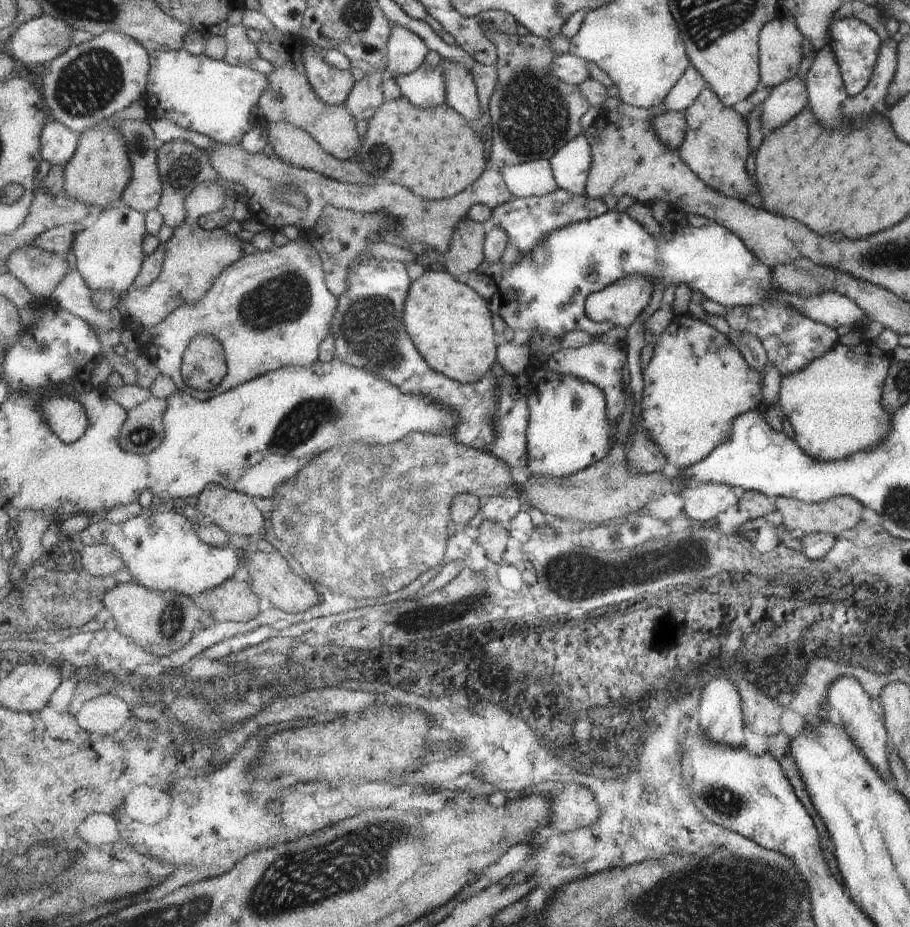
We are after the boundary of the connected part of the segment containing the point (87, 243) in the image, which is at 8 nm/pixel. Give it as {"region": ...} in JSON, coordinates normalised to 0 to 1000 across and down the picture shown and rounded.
{"region":[[[130,219],[129,222],[114,227],[109,235],[89,249],[84,256],[80,274],[86,292],[91,297],[96,309],[102,315],[122,313],[135,320],[146,312],[148,302],[156,292],[160,274],[157,270],[162,257],[160,232],[144,222]]]}

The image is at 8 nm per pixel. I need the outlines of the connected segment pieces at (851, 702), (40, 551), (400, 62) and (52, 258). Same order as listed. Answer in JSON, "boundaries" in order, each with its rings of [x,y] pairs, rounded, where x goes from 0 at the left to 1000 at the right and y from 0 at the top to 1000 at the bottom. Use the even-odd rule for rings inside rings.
{"boundaries":[[[[920,731],[918,736],[913,736],[913,740],[910,741],[908,746],[908,755],[911,764],[918,764],[924,773],[924,781],[929,792],[933,794],[935,800],[940,800],[944,811],[953,818],[953,822],[957,822],[957,825],[970,839],[970,841],[978,845],[977,826],[975,826],[975,811],[977,807],[976,796],[974,794],[969,772],[962,770],[956,764],[957,753],[951,749],[951,744],[944,740],[942,734],[937,731]]],[[[47,550],[22,551],[21,571],[15,575],[20,585],[20,593],[13,606],[19,607],[25,618],[32,617],[36,608],[51,595],[45,587],[45,576],[65,560],[65,557],[58,557],[56,552],[47,552]]],[[[444,28],[431,29],[429,45],[426,47],[426,67],[424,78],[433,85],[458,78],[467,60],[471,58],[471,50],[465,41],[458,39]]],[[[37,263],[19,270],[8,280],[13,294],[38,319],[52,323],[76,296],[71,277],[45,270]]]]}

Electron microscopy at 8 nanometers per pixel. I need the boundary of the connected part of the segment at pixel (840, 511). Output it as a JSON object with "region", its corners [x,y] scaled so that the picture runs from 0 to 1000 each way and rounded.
{"region":[[[860,535],[849,536],[848,538],[852,550],[856,550],[856,554],[858,554],[859,567],[865,574],[874,572],[874,570],[885,574],[885,576],[907,574],[907,576],[918,578],[918,581],[933,575],[935,570],[942,567],[951,551],[945,542],[933,537],[933,535],[920,535],[904,542],[893,542],[891,544],[885,544],[885,542]]]}

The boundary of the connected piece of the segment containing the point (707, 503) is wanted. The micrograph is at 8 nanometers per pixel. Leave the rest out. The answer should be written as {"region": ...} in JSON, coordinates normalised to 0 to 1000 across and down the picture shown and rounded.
{"region":[[[766,521],[748,532],[753,542],[752,557],[770,564],[785,561],[786,557],[811,544],[802,524],[790,521]]]}

